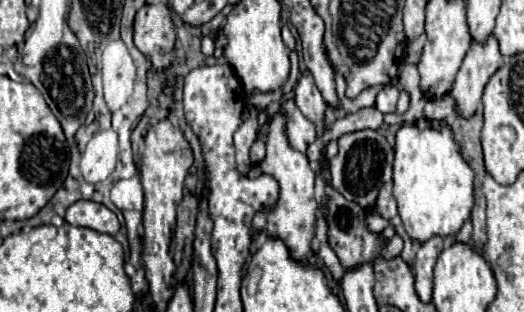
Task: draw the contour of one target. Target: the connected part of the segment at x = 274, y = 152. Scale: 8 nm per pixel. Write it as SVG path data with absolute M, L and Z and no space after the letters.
M278 114L276 118L270 120L270 130L268 130L268 136L266 136L266 158L258 164L262 174L270 174L272 178L278 180L280 198L278 198L278 204L272 212L264 210L262 214L254 216L252 232L266 230L272 238L280 238L288 246L290 256L296 262L308 264L308 260L312 256L312 238L314 238L316 210L318 210L318 202L314 198L314 178L316 178L316 174L310 168L308 158L288 144L288 138L284 134L284 124L286 124L286 116L282 116L282 114Z

